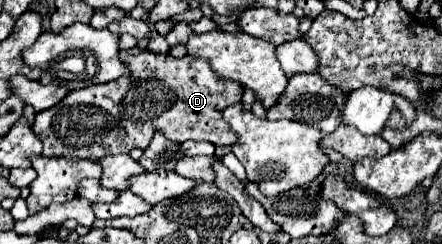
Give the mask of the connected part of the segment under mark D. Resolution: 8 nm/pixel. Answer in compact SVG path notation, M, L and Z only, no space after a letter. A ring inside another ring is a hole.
M142 46L120 50L120 60L130 68L128 76L110 84L72 90L58 106L36 114L32 128L44 142L44 156L100 160L132 148L144 150L154 132L162 132L176 142L206 140L216 146L232 146L236 142L236 134L224 122L222 112L224 106L242 100L244 88L238 82L224 82L200 58L154 54Z

